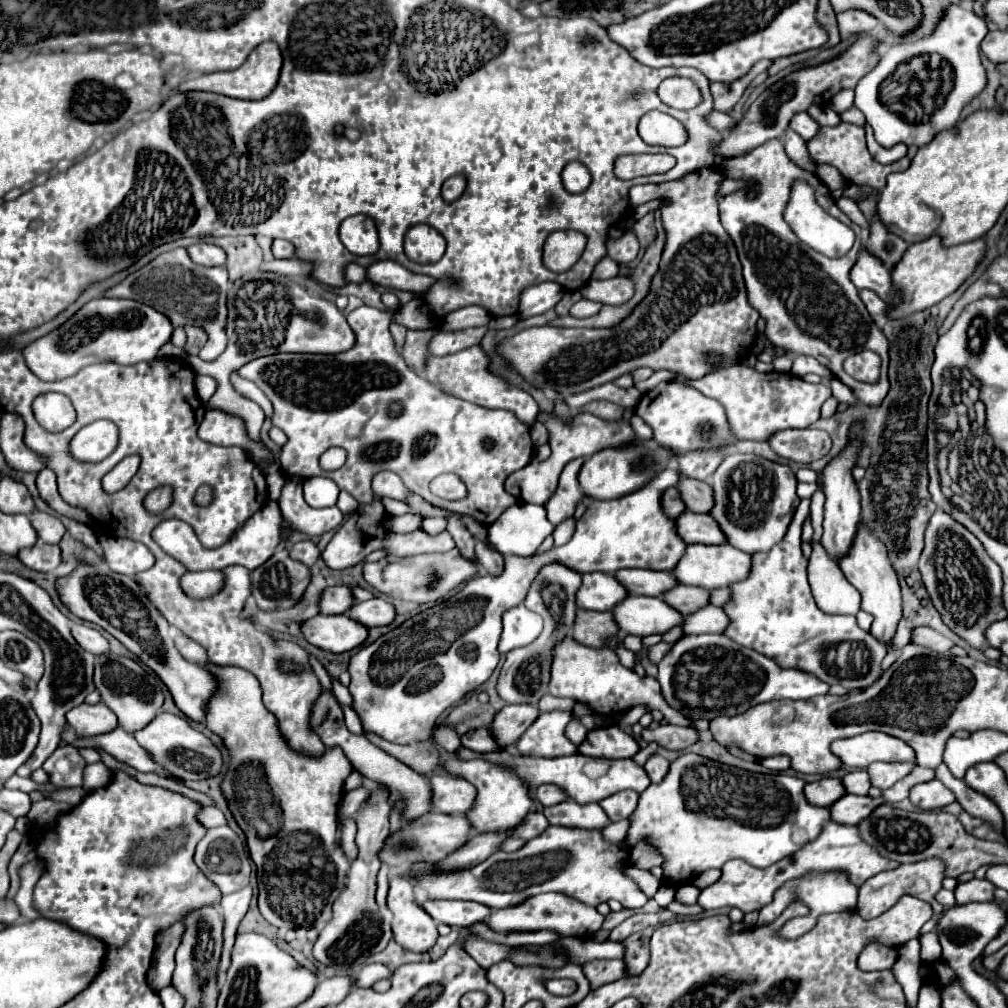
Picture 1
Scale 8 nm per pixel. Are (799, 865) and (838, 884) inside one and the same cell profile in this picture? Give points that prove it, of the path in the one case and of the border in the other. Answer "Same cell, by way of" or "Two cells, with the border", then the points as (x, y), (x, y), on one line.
Two cells, with the border (764, 907), (773, 901), (775, 892), (783, 884), (794, 879), (804, 878), (806, 875), (814, 872), (845, 873), (846, 877), (859, 888)

